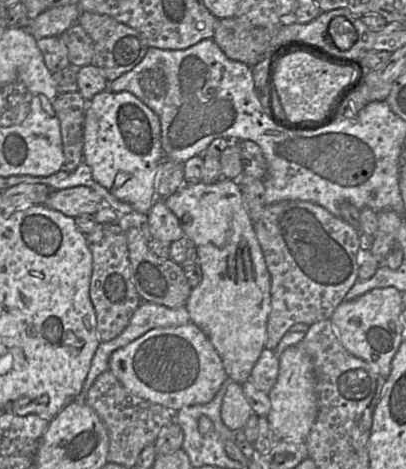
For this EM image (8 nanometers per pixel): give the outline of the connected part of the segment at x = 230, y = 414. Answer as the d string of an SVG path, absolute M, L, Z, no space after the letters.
M233 382L227 387L221 403L221 419L230 430L245 426L253 410L240 384Z

